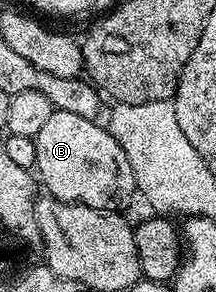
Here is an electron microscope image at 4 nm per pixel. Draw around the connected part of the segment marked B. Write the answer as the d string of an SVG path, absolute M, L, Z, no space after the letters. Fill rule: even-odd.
M53 110L42 132L35 138L38 156L34 167L49 195L60 202L77 202L95 210L119 211L137 193L134 172L126 152L99 121Z

